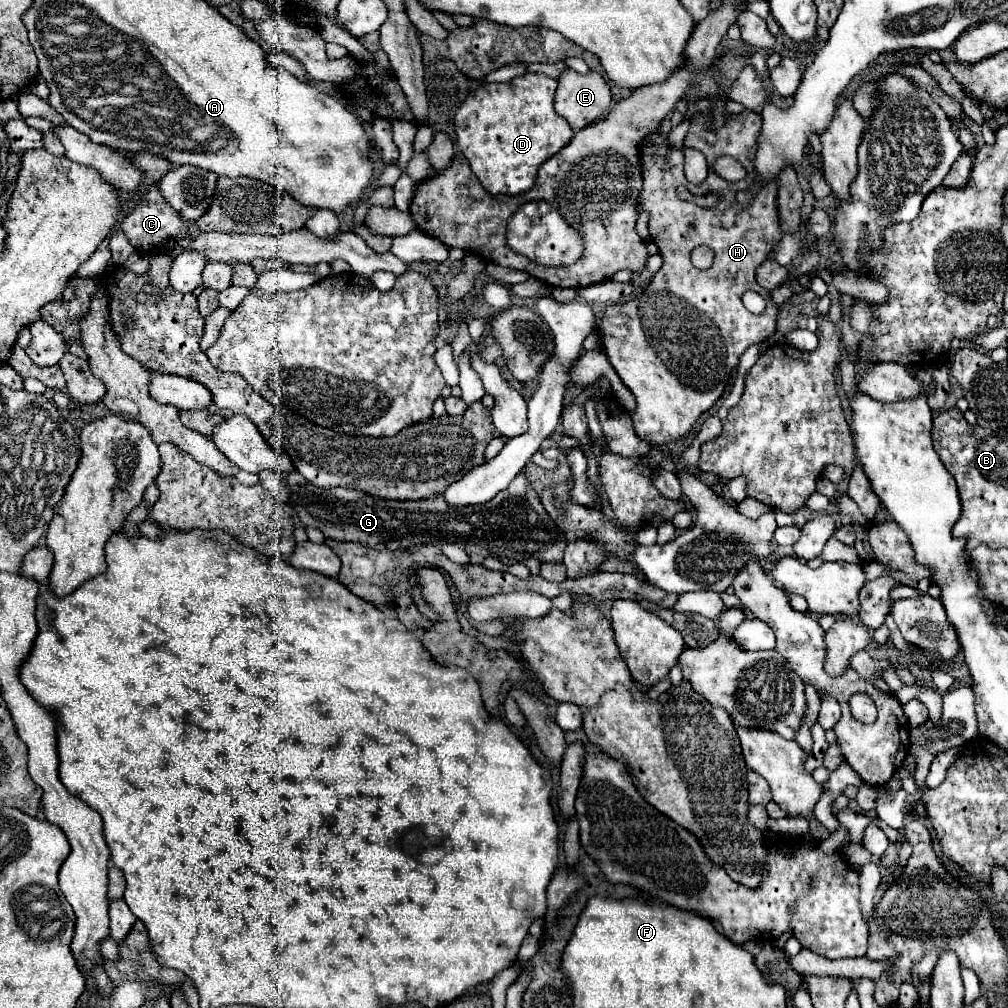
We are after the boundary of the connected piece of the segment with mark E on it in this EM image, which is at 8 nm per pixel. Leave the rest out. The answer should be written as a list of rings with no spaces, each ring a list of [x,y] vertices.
[[[573,69],[563,71],[563,75],[559,75],[559,87],[555,93],[555,111],[567,119],[567,123],[571,125],[573,131],[585,129],[587,125],[595,123],[597,119],[603,117],[603,113],[607,111],[607,107],[611,105],[613,97],[611,97],[611,87],[605,81],[605,77],[601,73],[589,71],[587,75],[579,75]]]

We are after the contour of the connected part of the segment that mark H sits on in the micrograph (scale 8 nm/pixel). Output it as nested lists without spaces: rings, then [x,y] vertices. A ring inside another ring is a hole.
[[[707,111],[691,119],[681,149],[671,147],[663,133],[649,135],[639,147],[643,189],[637,205],[649,213],[651,241],[659,247],[663,265],[641,295],[627,303],[609,305],[597,325],[603,353],[635,395],[637,407],[633,411],[633,425],[635,433],[645,441],[663,445],[685,437],[697,417],[711,409],[721,397],[745,349],[763,343],[775,331],[779,305],[771,299],[771,293],[755,281],[757,267],[773,259],[773,249],[781,241],[777,179],[771,179],[761,191],[753,191],[761,123],[759,113],[747,111],[747,117],[725,113],[723,127],[709,129],[713,127],[713,113]],[[687,147],[699,149],[707,157],[709,175],[701,185],[693,185],[685,179],[683,149]],[[723,155],[737,159],[747,169],[747,179],[731,183],[719,177],[711,165]],[[679,185],[685,185],[693,195],[707,195],[709,189],[721,189],[721,197],[725,199],[713,209],[703,209],[695,203],[681,201],[675,193]],[[739,189],[747,189],[753,195],[745,209],[735,199]],[[699,245],[707,245],[715,251],[715,261],[707,271],[695,269],[689,259],[691,251]],[[747,289],[765,297],[765,313],[753,315],[743,307],[741,297]]]

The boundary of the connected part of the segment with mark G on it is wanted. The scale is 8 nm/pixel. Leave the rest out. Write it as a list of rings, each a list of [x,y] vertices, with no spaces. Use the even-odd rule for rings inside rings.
[[[297,471],[285,473],[285,477],[289,481],[291,505],[297,511],[299,521],[305,527],[319,529],[325,537],[335,541],[357,541],[373,549],[391,551],[443,543],[455,543],[465,549],[465,545],[475,543],[505,559],[527,561],[529,557],[535,557],[541,563],[563,561],[563,549],[567,545],[565,533],[557,529],[523,473],[519,473],[505,491],[497,493],[497,497],[485,505],[473,505],[473,515],[471,507],[453,507],[443,499],[443,495],[417,501],[391,501],[375,497],[343,501],[327,497],[321,489],[309,485],[309,481],[305,481]]]

